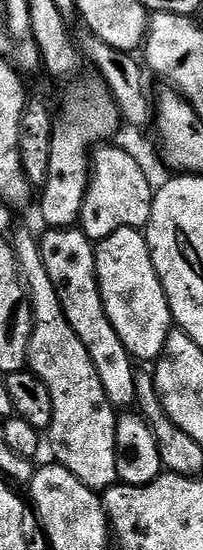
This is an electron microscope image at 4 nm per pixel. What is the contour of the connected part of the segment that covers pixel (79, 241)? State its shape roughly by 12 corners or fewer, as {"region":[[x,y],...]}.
{"region":[[79,227],[39,246],[105,395],[135,405],[137,369],[106,314],[96,246]]}

